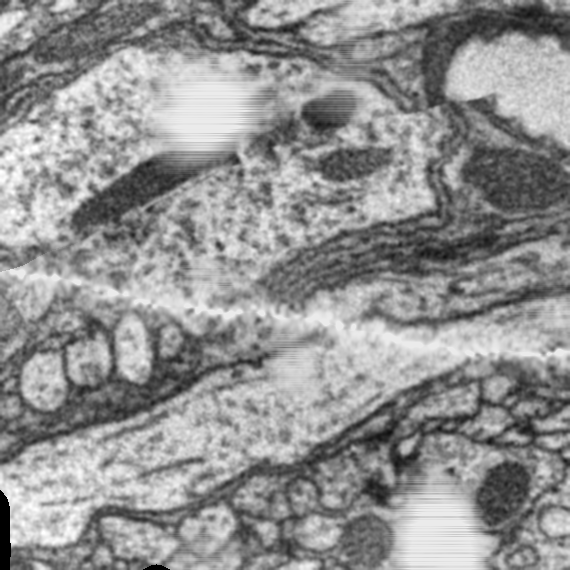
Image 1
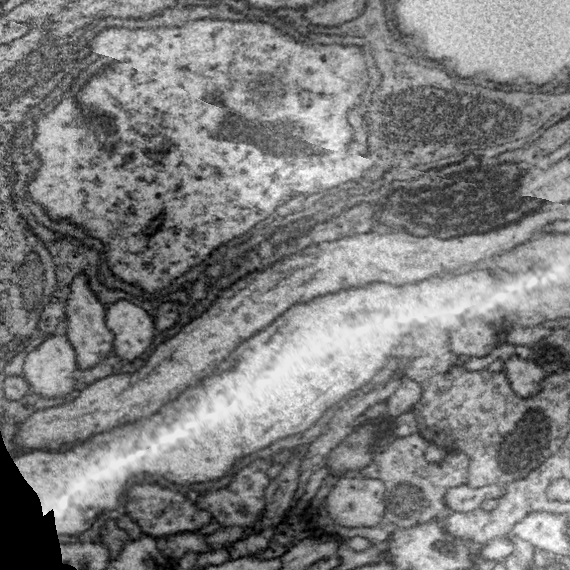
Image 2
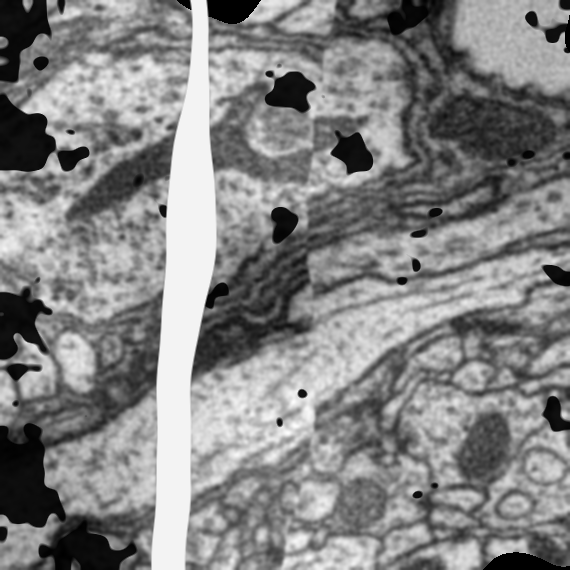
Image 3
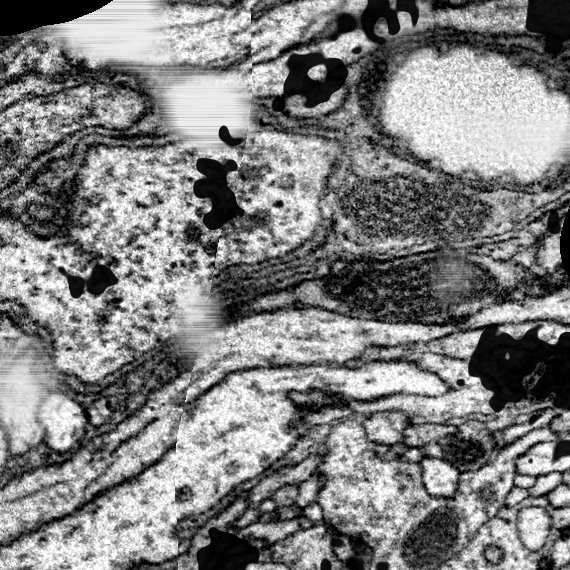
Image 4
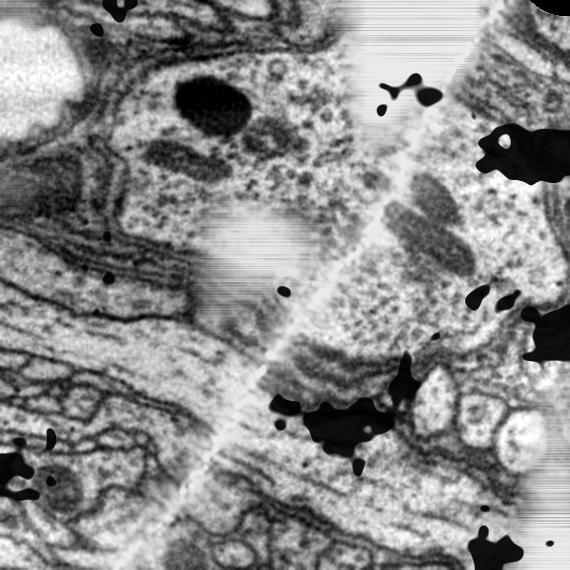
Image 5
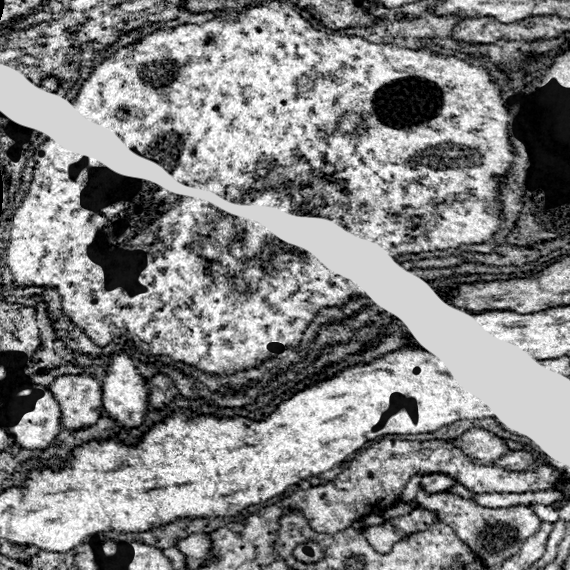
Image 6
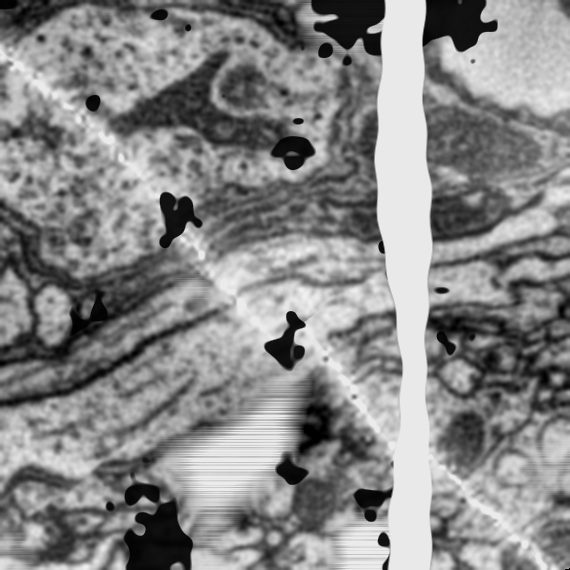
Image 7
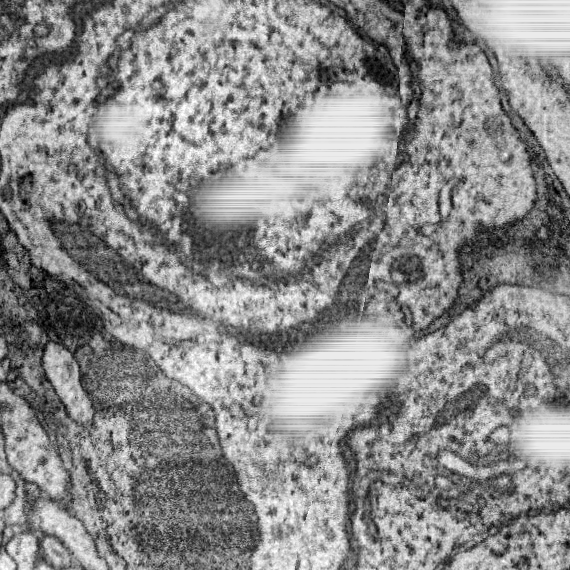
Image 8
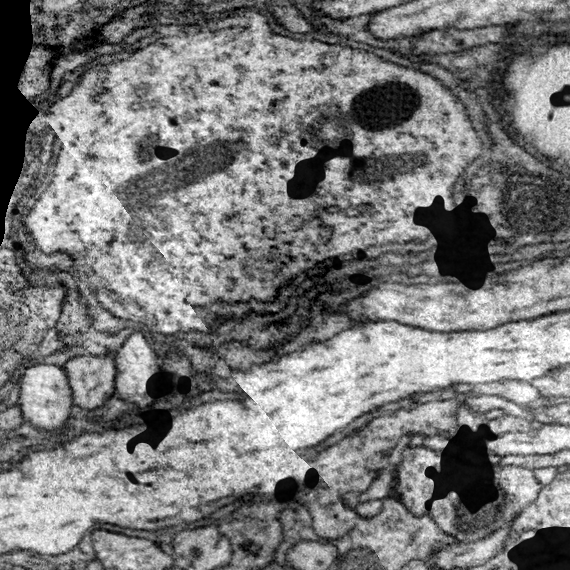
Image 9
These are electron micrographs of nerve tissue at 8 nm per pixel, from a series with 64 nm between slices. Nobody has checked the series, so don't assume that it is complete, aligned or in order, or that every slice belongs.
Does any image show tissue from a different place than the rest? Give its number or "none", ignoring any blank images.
8

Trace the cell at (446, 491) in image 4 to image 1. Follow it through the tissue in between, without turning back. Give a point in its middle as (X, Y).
(490, 423)

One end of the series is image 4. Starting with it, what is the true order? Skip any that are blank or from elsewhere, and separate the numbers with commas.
4, 2, 7, 3, 1, 9, 5, 6

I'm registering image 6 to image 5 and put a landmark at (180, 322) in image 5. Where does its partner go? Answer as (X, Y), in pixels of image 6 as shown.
(396, 350)

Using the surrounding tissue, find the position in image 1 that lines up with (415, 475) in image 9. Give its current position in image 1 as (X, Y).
(438, 465)

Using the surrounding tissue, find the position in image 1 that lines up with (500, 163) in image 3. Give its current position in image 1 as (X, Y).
(509, 211)

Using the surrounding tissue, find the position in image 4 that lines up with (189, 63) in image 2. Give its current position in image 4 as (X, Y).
(170, 177)

